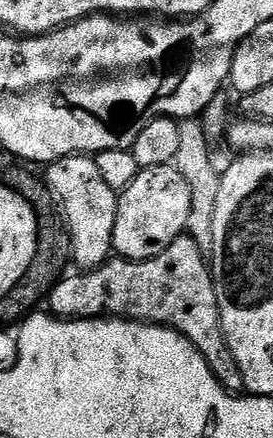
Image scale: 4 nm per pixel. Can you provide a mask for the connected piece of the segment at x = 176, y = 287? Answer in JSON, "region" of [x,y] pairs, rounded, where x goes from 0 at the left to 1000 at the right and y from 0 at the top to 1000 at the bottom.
{"region":[[[670,534],[597,580],[549,594],[462,594],[454,589],[403,589],[359,612],[297,616],[286,630],[227,628],[209,648],[183,662],[172,678],[176,710],[227,731],[348,731],[359,726],[440,726],[451,731],[513,731],[520,740],[590,740],[604,749],[670,763],[744,808],[758,836],[788,854],[788,863],[821,881],[828,895],[883,900],[897,895],[890,854],[846,808],[810,751],[810,719],[802,689],[788,680],[780,623],[755,578],[736,575],[729,562],[689,534]]]}

